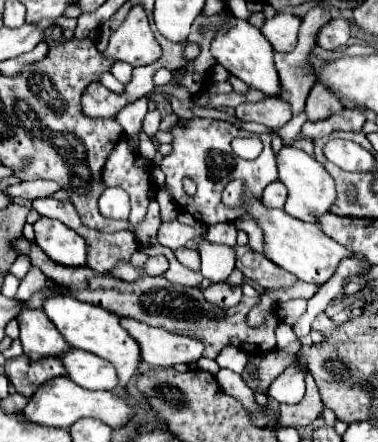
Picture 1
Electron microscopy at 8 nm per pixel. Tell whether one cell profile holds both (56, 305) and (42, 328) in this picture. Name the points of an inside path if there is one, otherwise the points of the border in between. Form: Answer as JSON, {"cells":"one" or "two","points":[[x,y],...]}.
{"cells":"two","points":[[42,309],[49,317],[49,320],[53,321],[55,328],[61,333],[61,336],[70,344],[70,347]]}

